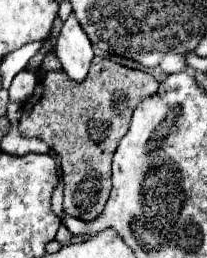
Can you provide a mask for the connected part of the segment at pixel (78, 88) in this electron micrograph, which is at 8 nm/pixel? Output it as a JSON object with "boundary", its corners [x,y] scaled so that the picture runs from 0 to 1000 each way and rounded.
{"boundary":[[[454,221],[435,283],[415,314],[367,322],[348,314],[309,275],[290,283],[222,283],[203,291],[213,314],[184,314],[164,368],[126,391],[116,453],[97,461],[97,516],[126,531],[193,531],[242,562],[261,593],[300,616],[300,663],[309,663],[309,818],[319,833],[377,841],[377,849],[464,849],[522,779],[531,748],[531,655],[541,655],[541,601],[580,554],[580,539],[609,523],[628,492],[628,461],[667,399],[763,353],[763,314],[676,267],[599,260],[541,229],[512,221]]]}

